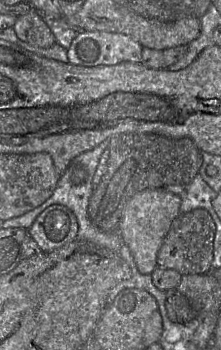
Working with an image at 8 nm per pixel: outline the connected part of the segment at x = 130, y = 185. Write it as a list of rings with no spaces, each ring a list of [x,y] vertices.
[[[126,132],[114,135],[108,140],[105,151],[109,155],[107,169],[100,183],[93,190],[88,204],[90,220],[104,232],[118,232],[124,207],[134,194],[146,189],[188,184],[199,175],[203,163],[203,153],[190,138],[174,139],[146,132]]]

